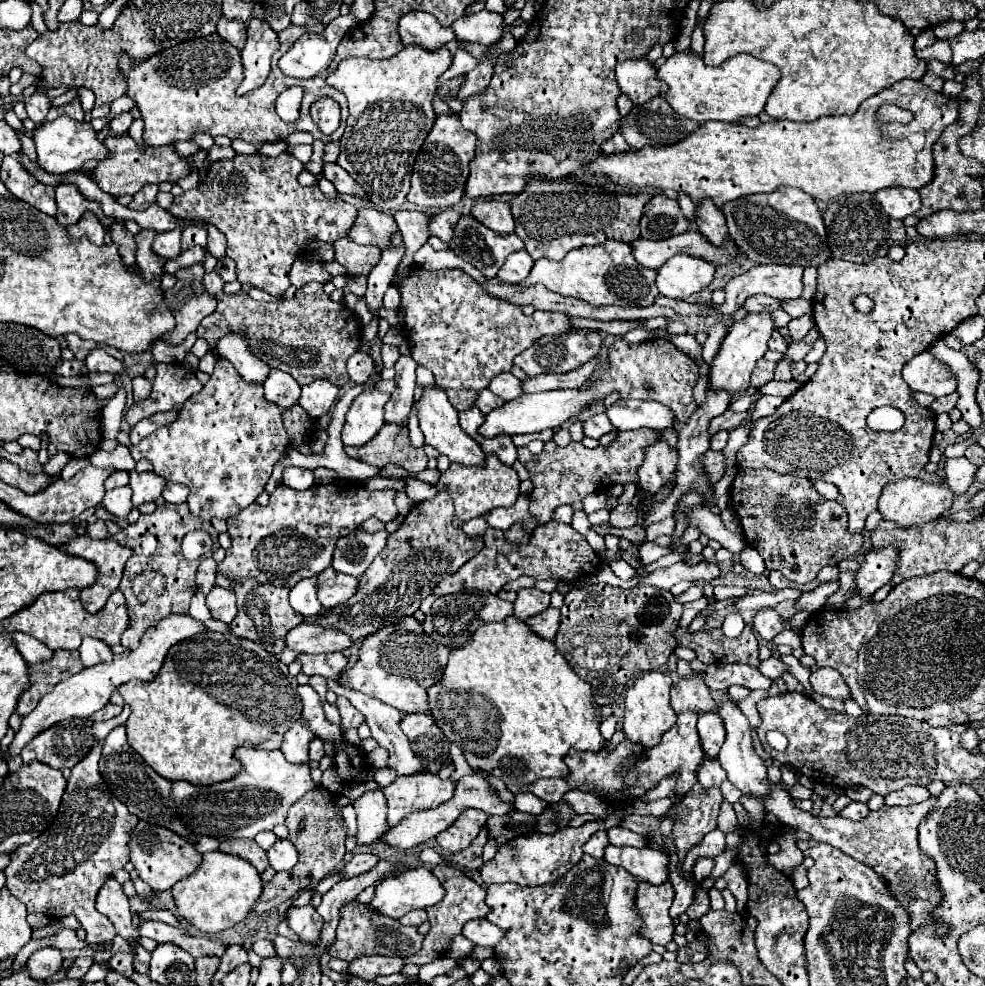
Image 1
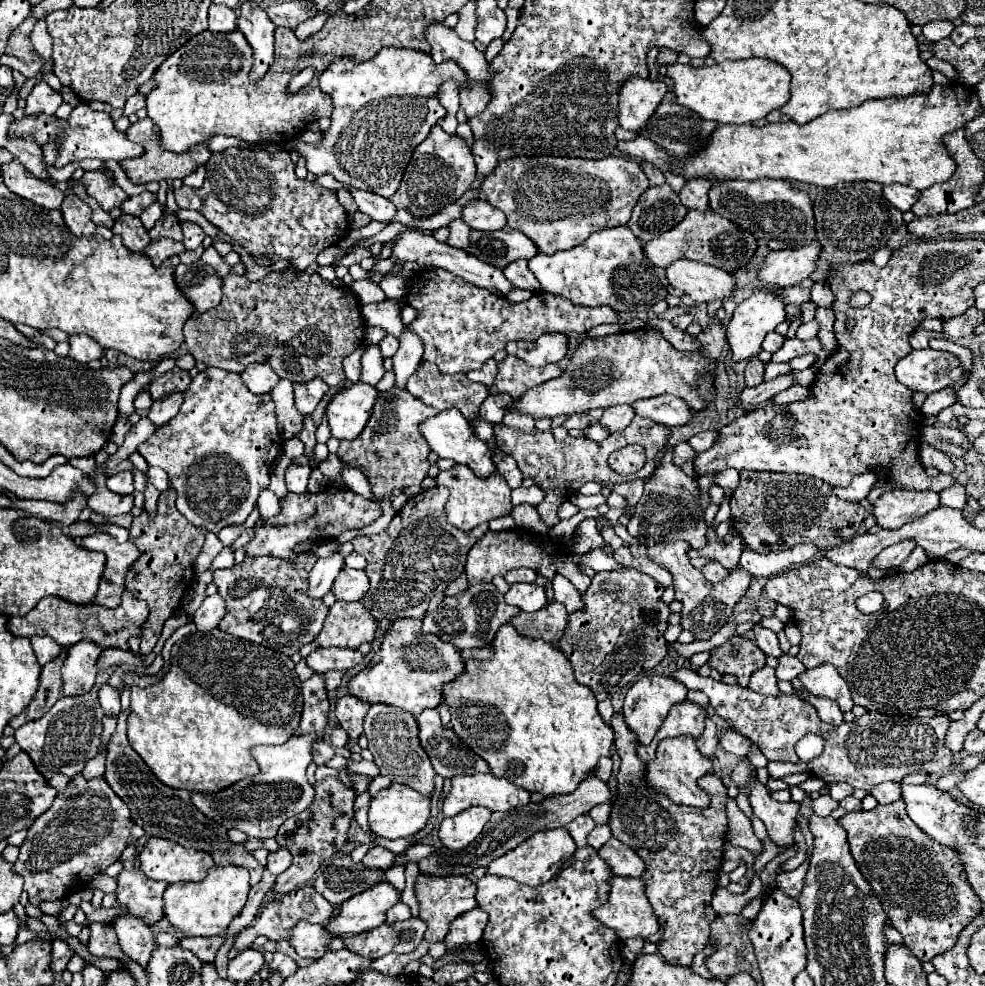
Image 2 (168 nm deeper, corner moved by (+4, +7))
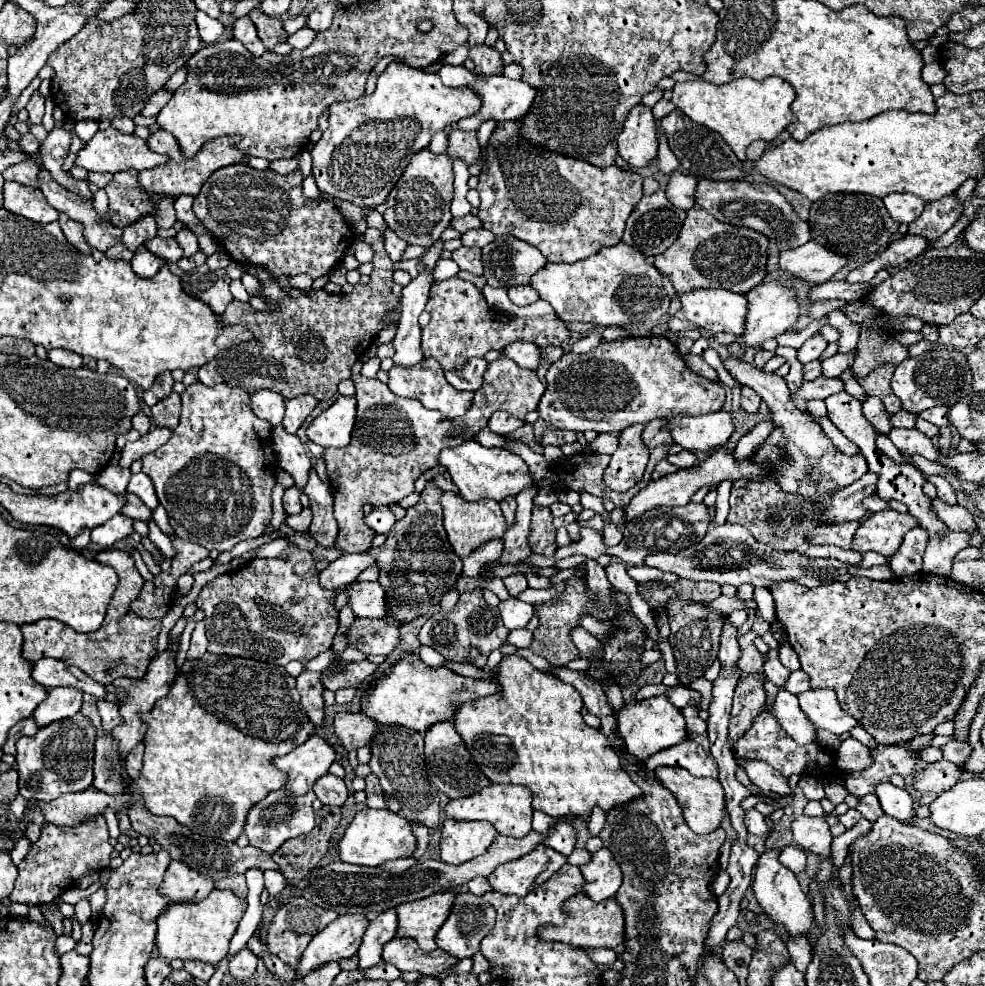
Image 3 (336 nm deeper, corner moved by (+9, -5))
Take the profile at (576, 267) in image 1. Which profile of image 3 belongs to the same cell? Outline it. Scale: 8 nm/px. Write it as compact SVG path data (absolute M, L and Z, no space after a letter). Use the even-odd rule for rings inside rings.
M618 242L616 246L602 248L596 256L590 256L588 260L580 260L574 264L552 264L548 262L546 268L542 268L536 276L532 276L532 288L540 294L542 300L546 300L564 322L594 322L598 326L624 326L624 324L646 324L654 326L658 320L662 320L668 312L670 298L662 286L662 274L654 268L648 258L638 252L636 248Z

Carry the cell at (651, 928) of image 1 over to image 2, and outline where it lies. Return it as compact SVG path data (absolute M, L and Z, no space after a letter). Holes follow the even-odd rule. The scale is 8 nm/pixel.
M611 876L611 896L601 908L593 910L593 916L597 916L607 928L615 930L621 940L627 940L633 936L647 938L647 936L653 936L659 932L659 920L653 914L653 906L647 900L645 882L641 878Z

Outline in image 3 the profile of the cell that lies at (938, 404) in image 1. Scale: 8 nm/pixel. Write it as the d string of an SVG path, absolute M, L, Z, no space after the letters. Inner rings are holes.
M936 406L936 408L930 408L930 410L924 410L924 412L920 412L920 416L924 418L924 420L928 420L930 424L934 424L934 426L948 426L948 416L946 416L946 412L948 412L948 408L946 406Z

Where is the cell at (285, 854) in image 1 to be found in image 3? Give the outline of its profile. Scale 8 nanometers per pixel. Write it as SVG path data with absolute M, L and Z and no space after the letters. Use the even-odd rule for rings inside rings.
M268 870L264 872L264 880L266 880L266 890L270 894L280 894L286 888L286 878L282 876L282 872L278 870Z

